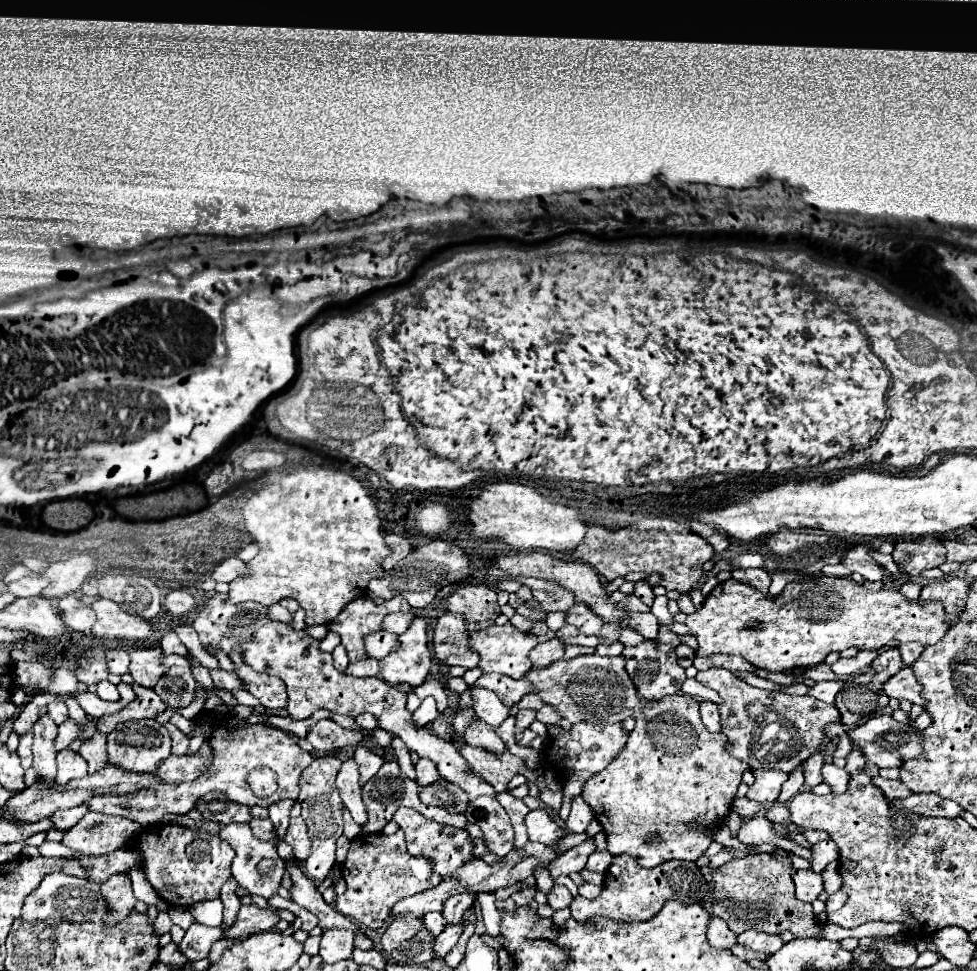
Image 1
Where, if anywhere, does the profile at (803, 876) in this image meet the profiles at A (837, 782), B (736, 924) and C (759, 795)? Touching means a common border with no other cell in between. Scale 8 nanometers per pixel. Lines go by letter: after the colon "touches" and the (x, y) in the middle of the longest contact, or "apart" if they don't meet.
A: apart
B: touches (795, 891)
C: apart

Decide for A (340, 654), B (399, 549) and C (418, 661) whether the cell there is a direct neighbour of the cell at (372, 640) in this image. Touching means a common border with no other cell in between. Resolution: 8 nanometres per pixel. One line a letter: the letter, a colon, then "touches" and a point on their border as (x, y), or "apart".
A: apart
B: apart
C: touches (393, 650)

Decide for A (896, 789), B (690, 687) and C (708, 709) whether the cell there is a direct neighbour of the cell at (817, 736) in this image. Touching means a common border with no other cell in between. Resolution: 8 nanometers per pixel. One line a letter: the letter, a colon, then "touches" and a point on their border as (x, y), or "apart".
A: apart
B: touches (711, 688)
C: touches (719, 718)

